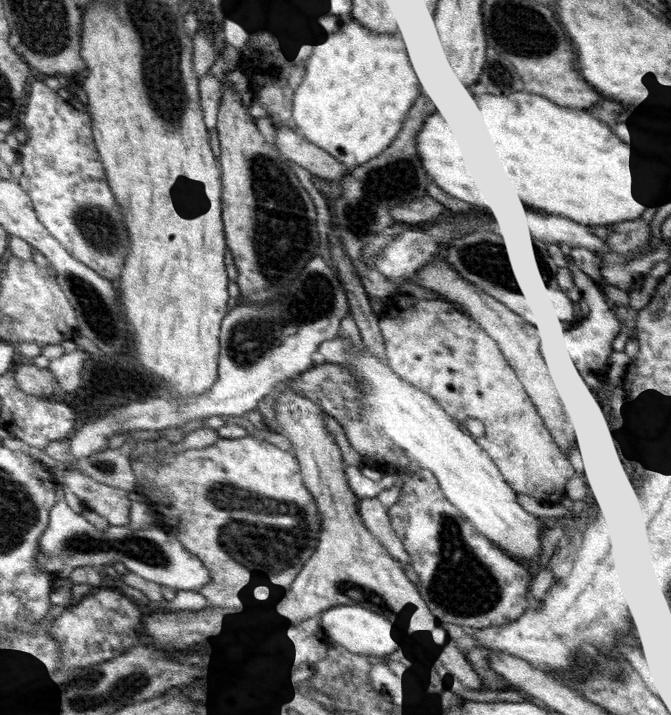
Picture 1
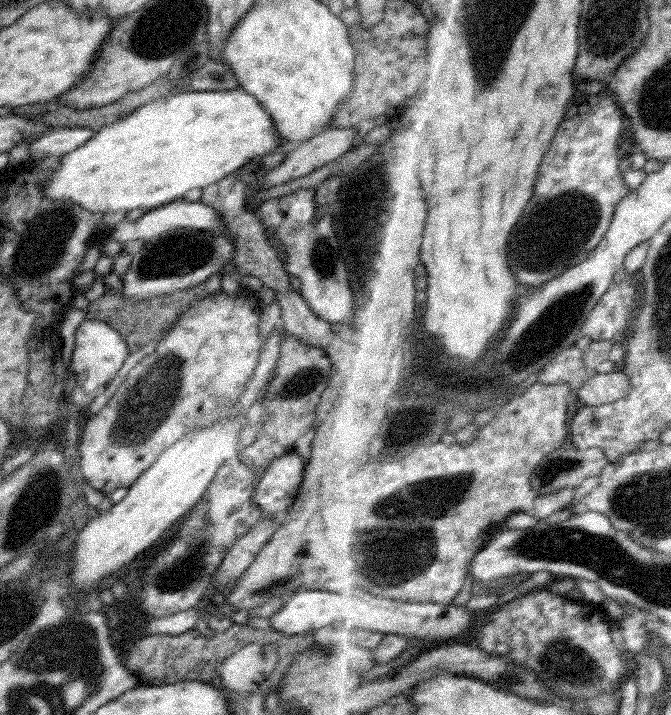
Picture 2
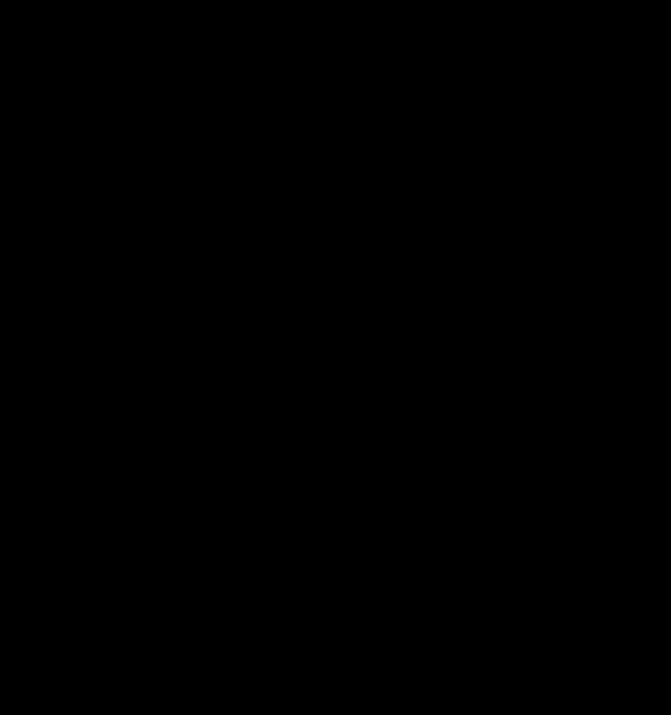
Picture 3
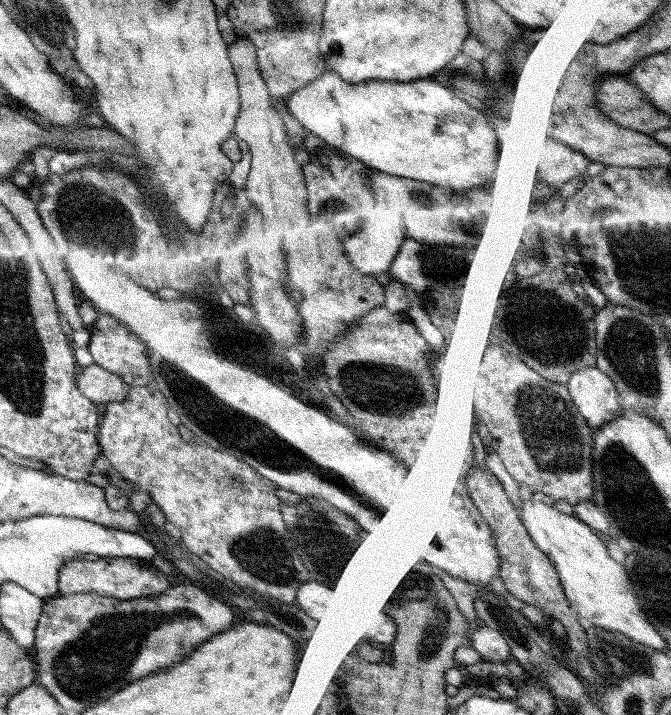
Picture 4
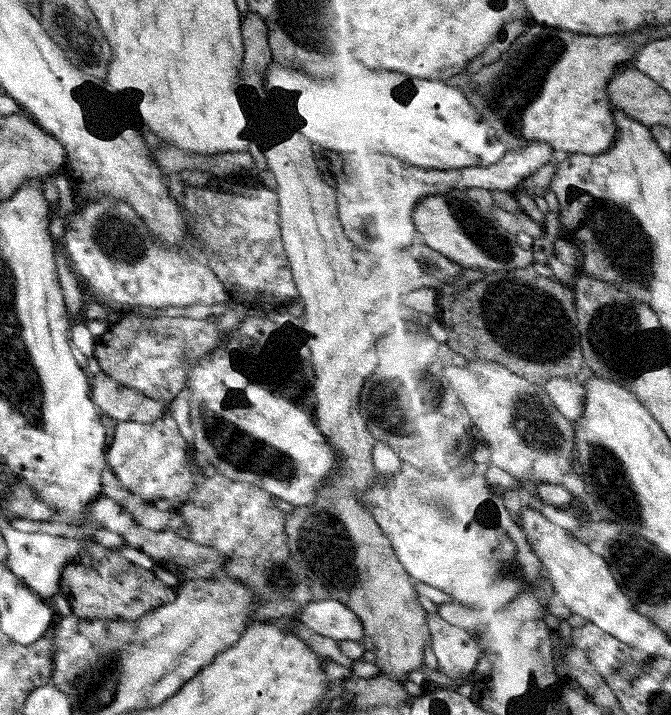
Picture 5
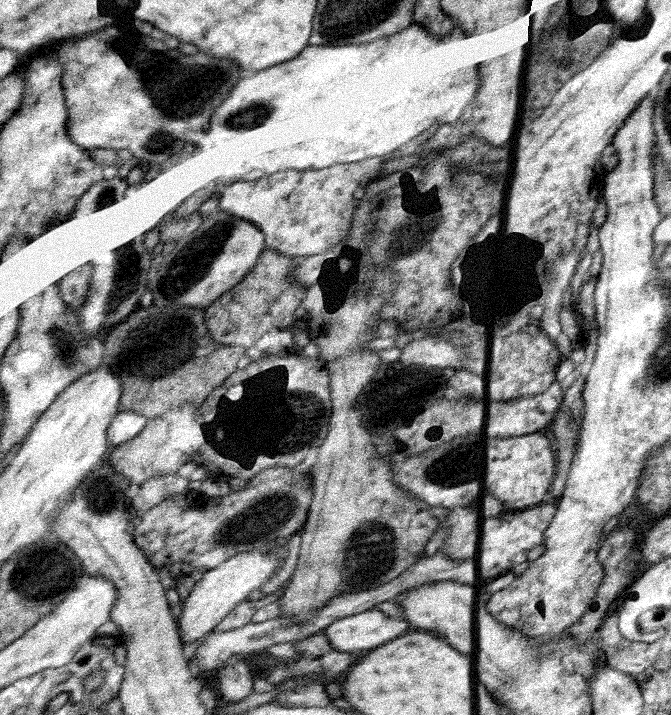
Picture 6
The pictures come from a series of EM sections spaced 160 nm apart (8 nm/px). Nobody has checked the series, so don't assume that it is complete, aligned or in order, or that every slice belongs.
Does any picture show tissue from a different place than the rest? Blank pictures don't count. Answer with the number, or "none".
none

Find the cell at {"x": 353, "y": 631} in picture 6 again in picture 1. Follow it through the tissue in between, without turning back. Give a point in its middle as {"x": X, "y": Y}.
{"x": 362, "y": 633}

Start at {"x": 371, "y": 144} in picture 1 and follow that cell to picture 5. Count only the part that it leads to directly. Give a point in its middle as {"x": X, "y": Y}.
{"x": 426, "y": 8}

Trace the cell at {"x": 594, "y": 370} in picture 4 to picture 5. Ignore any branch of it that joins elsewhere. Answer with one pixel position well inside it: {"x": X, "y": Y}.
{"x": 568, "y": 394}

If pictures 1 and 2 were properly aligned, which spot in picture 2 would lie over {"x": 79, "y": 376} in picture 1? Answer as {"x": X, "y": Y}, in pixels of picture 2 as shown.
{"x": 578, "y": 378}

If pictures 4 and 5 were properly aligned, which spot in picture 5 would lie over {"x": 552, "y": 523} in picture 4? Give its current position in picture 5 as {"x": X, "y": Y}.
{"x": 533, "y": 514}

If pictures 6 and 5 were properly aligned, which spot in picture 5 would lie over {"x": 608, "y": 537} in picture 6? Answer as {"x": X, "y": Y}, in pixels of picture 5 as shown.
{"x": 59, "y": 535}

